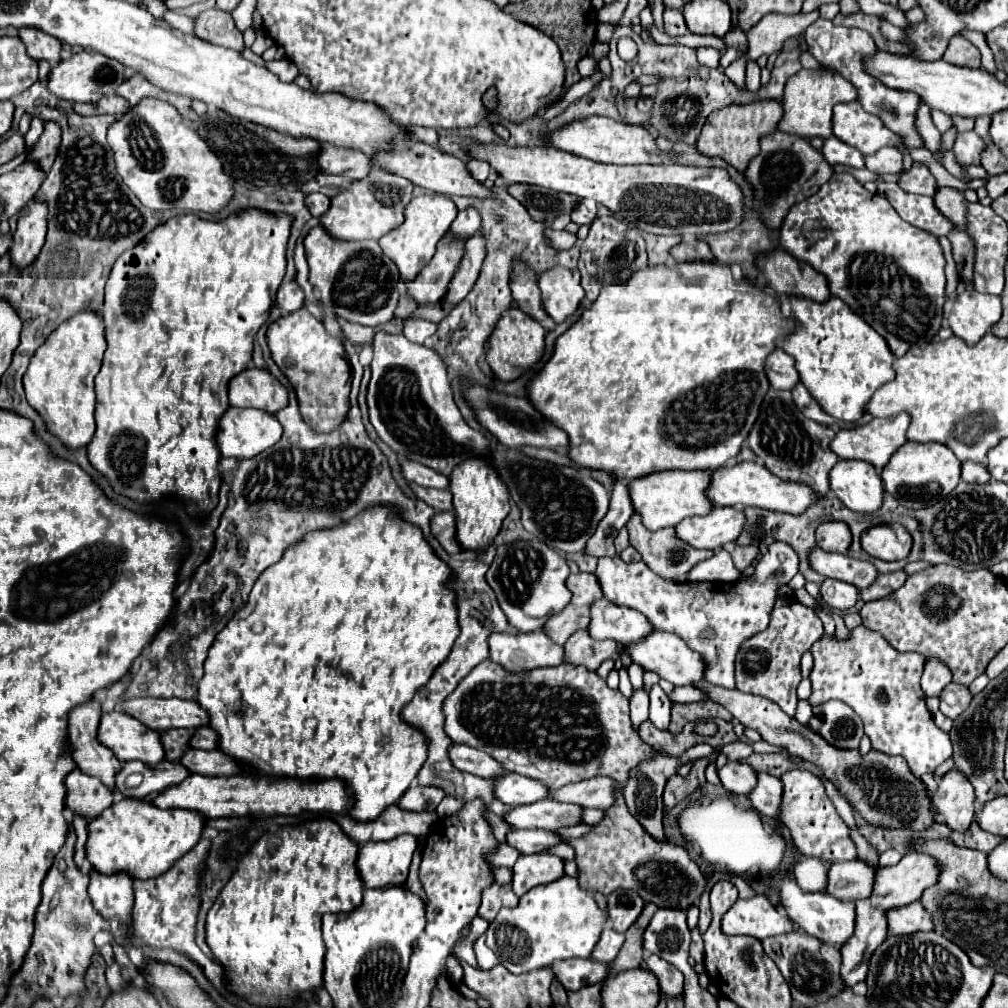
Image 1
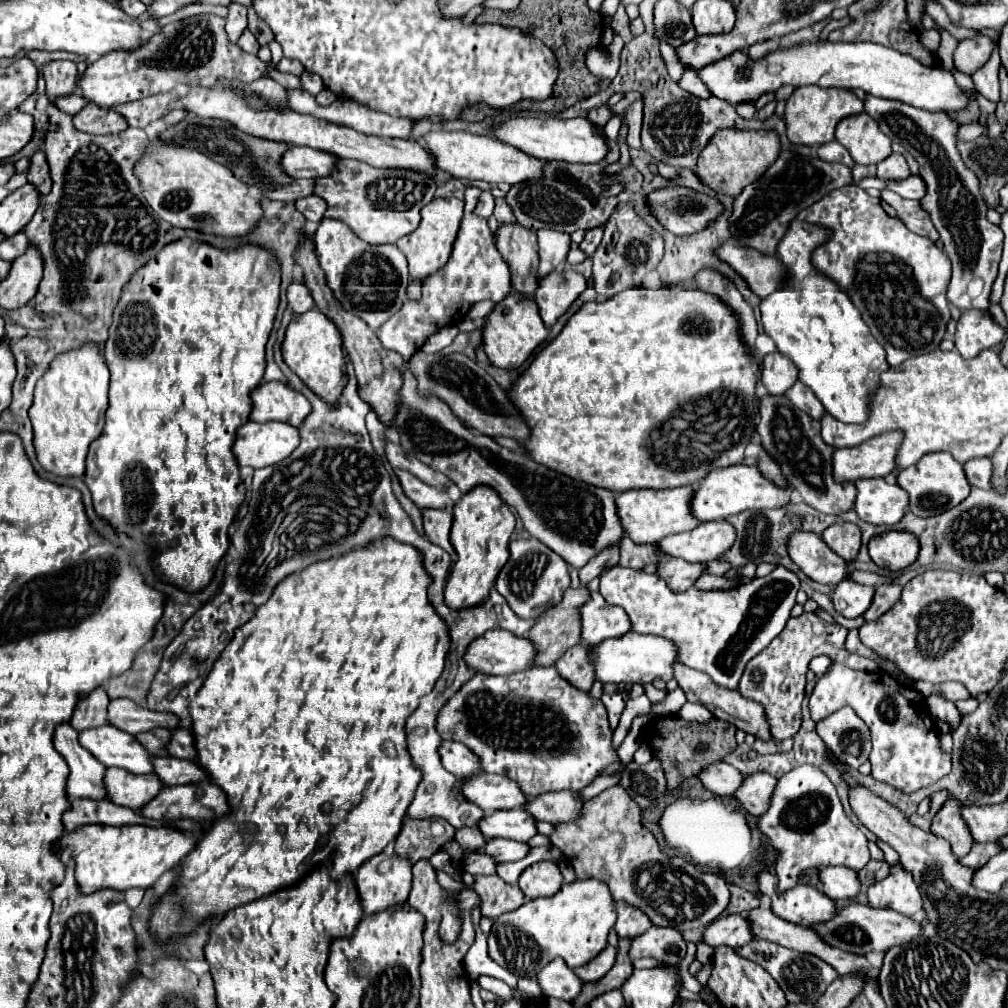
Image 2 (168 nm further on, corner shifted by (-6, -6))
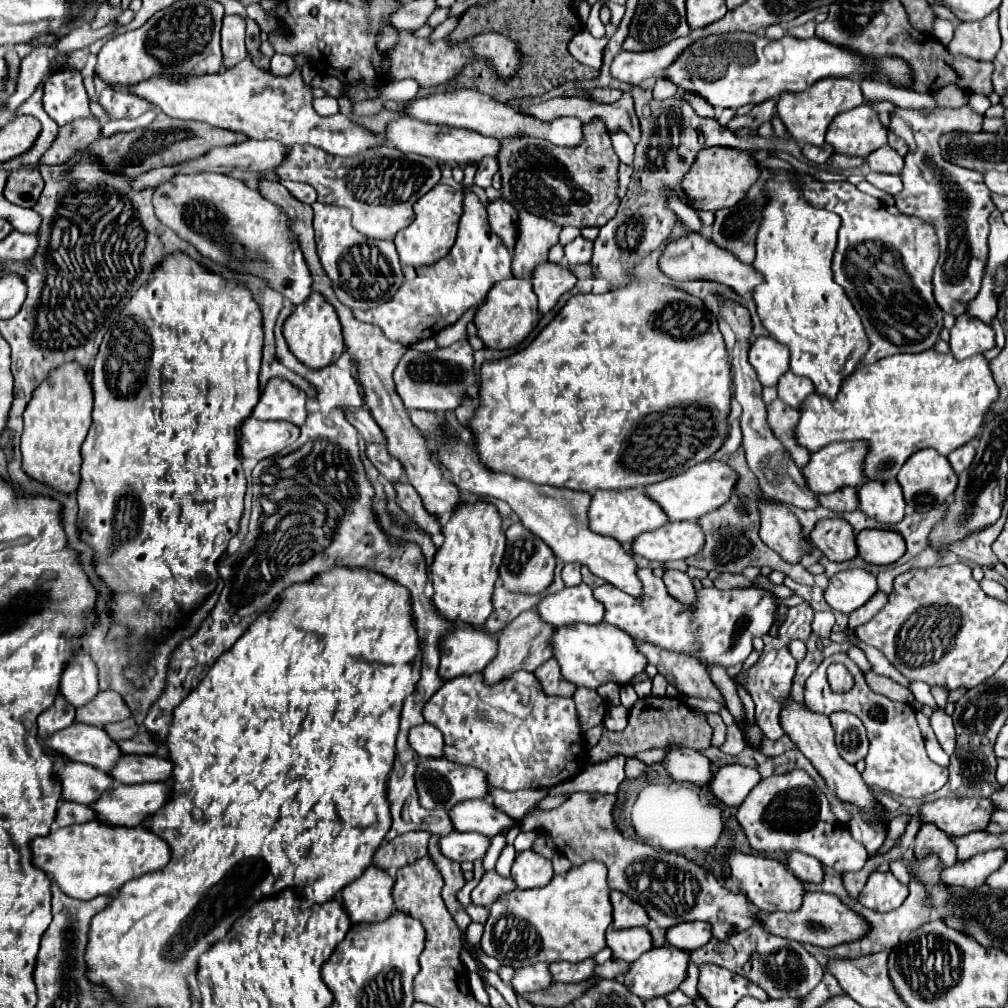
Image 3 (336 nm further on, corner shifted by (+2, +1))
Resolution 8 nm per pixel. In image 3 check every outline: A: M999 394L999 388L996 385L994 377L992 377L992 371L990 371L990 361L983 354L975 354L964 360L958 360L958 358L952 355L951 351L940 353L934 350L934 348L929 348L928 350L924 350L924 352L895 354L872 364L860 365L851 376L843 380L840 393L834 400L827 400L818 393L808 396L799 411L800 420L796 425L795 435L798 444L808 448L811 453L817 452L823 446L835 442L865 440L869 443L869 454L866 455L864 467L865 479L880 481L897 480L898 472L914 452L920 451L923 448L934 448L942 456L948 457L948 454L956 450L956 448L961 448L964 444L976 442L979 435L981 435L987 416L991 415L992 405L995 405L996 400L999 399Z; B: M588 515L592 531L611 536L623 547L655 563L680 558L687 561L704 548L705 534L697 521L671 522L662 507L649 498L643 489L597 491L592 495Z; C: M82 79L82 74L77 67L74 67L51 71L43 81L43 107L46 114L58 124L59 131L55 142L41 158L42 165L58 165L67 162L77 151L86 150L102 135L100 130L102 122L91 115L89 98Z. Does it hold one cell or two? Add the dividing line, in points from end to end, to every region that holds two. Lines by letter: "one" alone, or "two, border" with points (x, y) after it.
A: one
B: two, border (670, 522), (668, 521), (660, 527), (640, 533), (629, 545), (630, 547)
C: two, border (90, 115), (75, 118), (59, 127)

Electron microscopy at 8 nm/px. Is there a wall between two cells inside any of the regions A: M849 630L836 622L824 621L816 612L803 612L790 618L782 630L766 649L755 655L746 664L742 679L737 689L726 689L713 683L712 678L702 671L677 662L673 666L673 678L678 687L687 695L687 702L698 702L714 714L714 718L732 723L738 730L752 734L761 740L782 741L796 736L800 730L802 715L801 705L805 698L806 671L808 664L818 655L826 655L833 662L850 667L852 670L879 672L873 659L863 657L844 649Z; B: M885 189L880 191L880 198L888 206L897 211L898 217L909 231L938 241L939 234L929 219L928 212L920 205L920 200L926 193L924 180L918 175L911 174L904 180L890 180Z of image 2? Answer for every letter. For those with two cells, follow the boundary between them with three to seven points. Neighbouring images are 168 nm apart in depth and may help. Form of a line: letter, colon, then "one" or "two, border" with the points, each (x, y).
A: two, border (737, 689), (745, 698), (754, 700), (763, 708), (771, 738)
B: two, border (886, 188), (906, 198), (919, 200)

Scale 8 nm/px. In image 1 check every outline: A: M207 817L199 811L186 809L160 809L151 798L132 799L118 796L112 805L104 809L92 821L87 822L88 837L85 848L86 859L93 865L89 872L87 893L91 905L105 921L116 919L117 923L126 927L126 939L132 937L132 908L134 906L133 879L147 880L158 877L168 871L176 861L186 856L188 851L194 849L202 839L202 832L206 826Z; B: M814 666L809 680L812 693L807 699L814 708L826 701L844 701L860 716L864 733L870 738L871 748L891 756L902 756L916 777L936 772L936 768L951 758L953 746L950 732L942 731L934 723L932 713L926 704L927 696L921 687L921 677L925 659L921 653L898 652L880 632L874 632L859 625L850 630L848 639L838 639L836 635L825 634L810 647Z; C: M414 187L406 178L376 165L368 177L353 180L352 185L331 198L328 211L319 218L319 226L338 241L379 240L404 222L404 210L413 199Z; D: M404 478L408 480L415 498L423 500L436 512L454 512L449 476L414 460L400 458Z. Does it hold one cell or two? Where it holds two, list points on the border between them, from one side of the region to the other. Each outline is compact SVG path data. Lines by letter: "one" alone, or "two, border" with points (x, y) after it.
A: two, border (93, 868), (105, 874), (125, 870), (133, 878)
B: one
C: one
D: two, border (409, 483), (413, 482), (425, 487), (448, 489)

